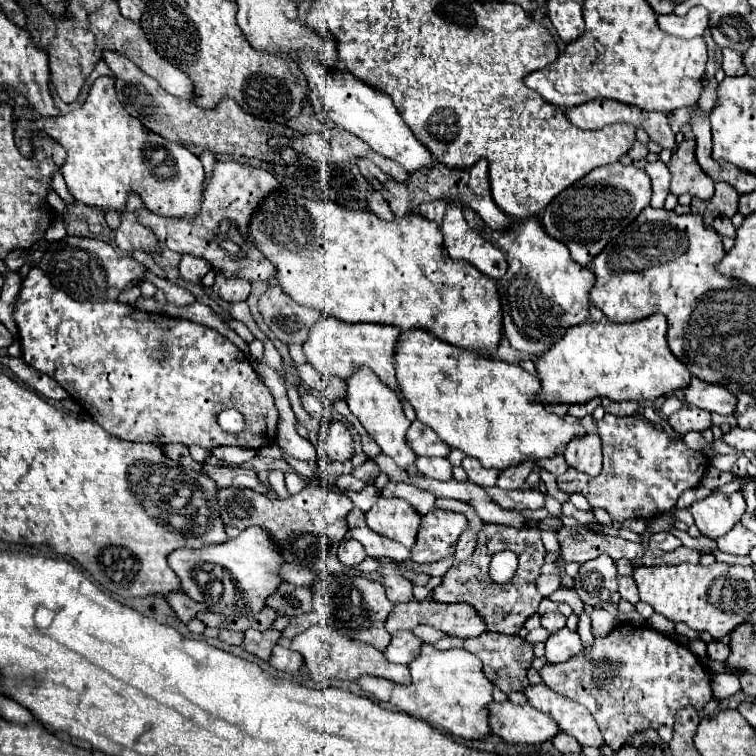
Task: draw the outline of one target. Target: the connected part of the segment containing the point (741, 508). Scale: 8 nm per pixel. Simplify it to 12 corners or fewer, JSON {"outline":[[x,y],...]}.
{"outline":[[714,493],[690,507],[702,535],[718,539],[740,523],[744,497]]}

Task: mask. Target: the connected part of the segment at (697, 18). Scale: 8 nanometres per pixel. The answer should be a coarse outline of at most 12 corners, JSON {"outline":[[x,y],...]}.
{"outline":[[708,11],[660,15],[658,27],[676,37],[700,37],[708,27]]}

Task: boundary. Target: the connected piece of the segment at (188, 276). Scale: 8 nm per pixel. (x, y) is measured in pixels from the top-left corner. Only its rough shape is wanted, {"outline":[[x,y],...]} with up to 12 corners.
{"outline":[[184,255],[180,275],[200,283],[210,267],[204,259]]}

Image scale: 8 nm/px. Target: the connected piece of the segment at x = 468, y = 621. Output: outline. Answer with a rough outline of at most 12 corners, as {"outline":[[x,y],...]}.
{"outline":[[432,597],[396,603],[386,629],[432,625],[462,639],[478,637],[486,623],[466,603]]}

